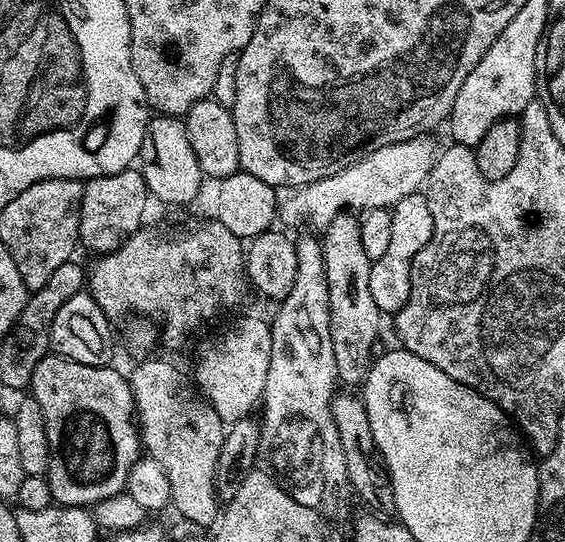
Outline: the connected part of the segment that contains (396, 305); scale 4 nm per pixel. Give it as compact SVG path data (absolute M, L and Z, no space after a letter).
M417 191L406 195L406 199L398 199L391 210L389 247L370 267L370 296L384 315L394 315L406 307L406 299L410 299L410 271L414 255L422 251L422 247L426 247L434 235L434 215L430 215L430 203L423 192Z

